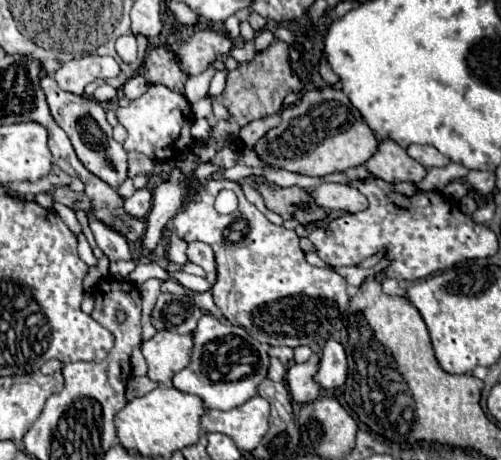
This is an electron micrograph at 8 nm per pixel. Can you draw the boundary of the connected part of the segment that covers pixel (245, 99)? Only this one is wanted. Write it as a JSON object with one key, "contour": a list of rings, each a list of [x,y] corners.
{"contour":[[[284,42],[270,44],[262,54],[256,54],[256,58],[250,64],[242,64],[236,70],[228,72],[226,90],[222,92],[222,104],[226,106],[226,110],[230,112],[232,118],[228,122],[216,122],[212,126],[212,136],[208,140],[202,140],[200,144],[192,146],[188,152],[182,152],[178,158],[190,158],[190,160],[196,160],[198,164],[208,162],[216,154],[218,148],[222,148],[224,144],[230,144],[234,138],[238,138],[238,132],[242,126],[250,124],[252,120],[260,120],[270,114],[278,114],[282,110],[282,102],[284,102],[286,94],[300,92],[300,88],[302,88],[302,82],[290,66],[288,44],[284,44]]]}

